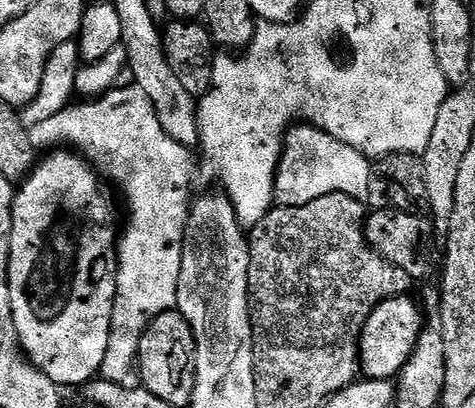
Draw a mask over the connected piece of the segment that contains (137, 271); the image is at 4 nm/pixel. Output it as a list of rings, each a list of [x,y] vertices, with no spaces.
[[[76,42],[64,43],[50,57],[39,93],[24,107],[19,118],[21,124],[29,128],[31,145],[38,152],[48,152],[58,145],[72,145],[98,172],[106,171],[111,178],[118,179],[129,194],[129,220],[126,223],[124,220],[117,249],[117,296],[113,302],[107,353],[103,353],[103,365],[99,372],[102,379],[112,383],[125,383],[128,375],[132,371],[134,374],[138,366],[137,354],[141,338],[151,321],[164,311],[174,310],[177,306],[181,242],[189,225],[189,208],[195,198],[193,174],[197,171],[197,163],[193,160],[194,152],[172,139],[163,129],[163,125],[159,125],[159,117],[155,113],[155,105],[151,105],[151,97],[147,97],[147,93],[143,93],[143,89],[135,85],[118,85],[100,99],[78,102],[78,107],[65,107],[69,98],[74,98],[78,68]]]

